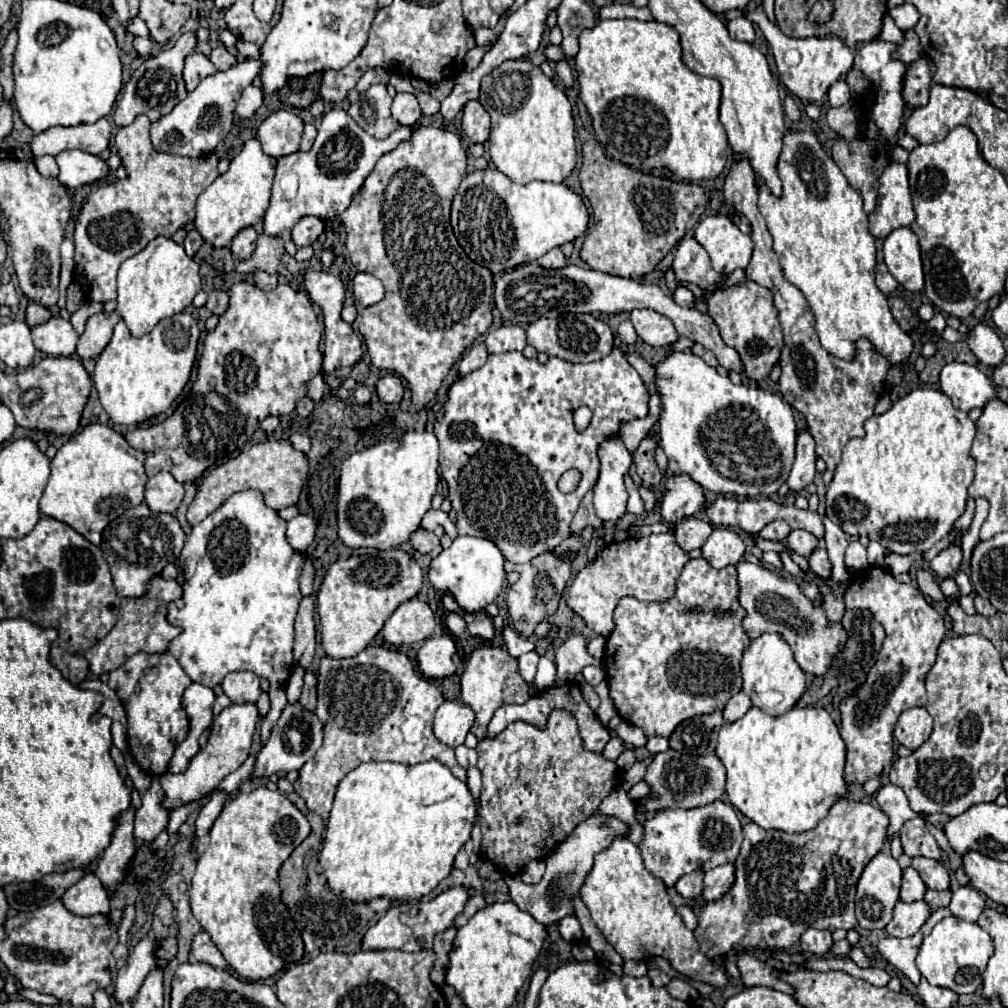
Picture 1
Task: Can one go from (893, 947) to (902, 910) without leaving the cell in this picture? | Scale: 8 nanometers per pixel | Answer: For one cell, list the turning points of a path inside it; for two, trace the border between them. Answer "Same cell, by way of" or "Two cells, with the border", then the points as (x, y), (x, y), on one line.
Two cells, with the border (886, 935), (896, 938), (909, 938), (916, 935), (920, 928), (930, 919), (933, 911)

